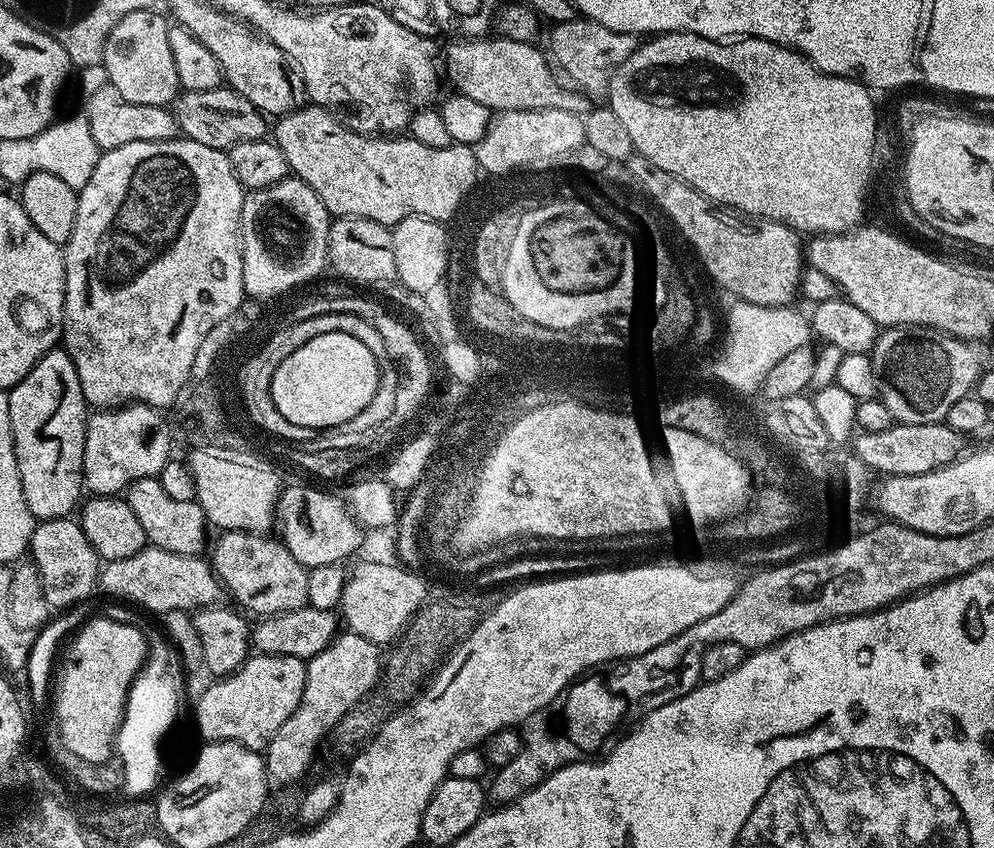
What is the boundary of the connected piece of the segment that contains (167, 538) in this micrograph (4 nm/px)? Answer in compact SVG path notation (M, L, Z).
M155 476L138 478L138 482L134 482L126 490L126 499L130 510L134 510L138 522L142 525L142 530L151 547L187 556L198 556L205 551L206 545L209 543L209 523L195 500L178 502L176 499L170 498L170 494L166 494L166 490L162 490L159 479Z

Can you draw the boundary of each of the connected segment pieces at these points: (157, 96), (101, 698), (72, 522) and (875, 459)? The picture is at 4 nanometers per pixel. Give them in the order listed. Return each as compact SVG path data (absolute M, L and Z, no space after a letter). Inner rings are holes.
M147 8L146 10L134 10L134 14L126 14L114 30L110 30L110 38L106 38L102 69L106 75L107 83L122 94L126 102L138 102L138 106L162 106L168 108L180 95L182 89L178 82L178 70L174 67L174 54L170 51L170 20L163 11Z
M89 619L75 633L76 641L64 656L60 693L56 696L54 722L64 728L64 740L87 760L102 760L110 750L112 727L124 715L128 692L146 659L143 631L136 626L119 626L112 620Z
M63 516L57 520L39 521L32 532L30 560L42 578L49 609L70 609L87 601L92 591L97 591L102 561L75 519Z
M898 424L878 433L861 431L855 437L855 459L863 461L873 473L884 472L885 477L913 476L933 472L935 468L946 466L965 451L965 437L947 424Z

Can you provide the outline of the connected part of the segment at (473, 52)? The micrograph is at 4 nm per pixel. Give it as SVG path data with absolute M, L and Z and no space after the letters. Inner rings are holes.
M456 38L451 41L452 45L444 52L442 68L446 73L447 83L449 80L455 91L466 98L474 98L474 102L482 102L482 106L486 106L494 114L510 110L550 110L551 108L570 110L577 114L589 111L590 104L584 93L573 90L567 83L560 84L561 77L557 69L541 49L541 53L536 49L535 43L523 44L503 38L492 39Z

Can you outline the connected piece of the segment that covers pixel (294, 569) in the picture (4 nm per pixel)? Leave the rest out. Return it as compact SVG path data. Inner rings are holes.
M221 531L217 536L220 537L216 545L215 540L211 545L212 571L216 573L223 591L227 595L229 592L245 613L257 612L255 615L263 618L298 610L308 604L309 569L300 564L279 539L271 540L271 535L255 532Z

